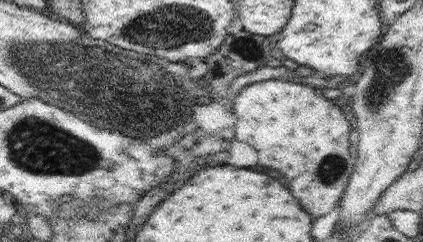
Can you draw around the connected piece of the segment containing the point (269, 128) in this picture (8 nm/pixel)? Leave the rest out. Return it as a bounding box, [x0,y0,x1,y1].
[232,79,356,219]

